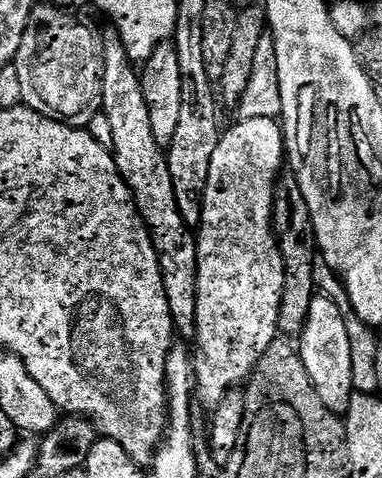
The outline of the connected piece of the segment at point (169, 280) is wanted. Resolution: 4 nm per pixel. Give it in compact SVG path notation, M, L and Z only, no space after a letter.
M120 36L118 39L101 40L101 112L108 117L110 130L113 131L113 156L157 251L165 283L165 299L169 299L169 315L175 324L175 332L184 342L191 343L195 339L197 323L197 237L192 226L181 219L177 195L173 191L173 175L169 175L167 166L167 154L153 139L140 74L128 57L124 41Z

